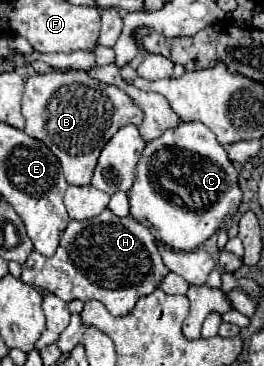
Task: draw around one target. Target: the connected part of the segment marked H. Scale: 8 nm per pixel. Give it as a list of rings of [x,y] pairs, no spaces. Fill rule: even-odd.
[[[105,209],[101,215],[97,215],[93,219],[69,221],[69,225],[65,227],[65,231],[61,235],[57,253],[53,257],[43,257],[41,253],[33,251],[29,255],[29,259],[23,263],[21,281],[41,289],[43,293],[53,293],[67,303],[73,299],[81,299],[81,301],[97,299],[107,307],[107,311],[111,315],[123,317],[123,315],[131,315],[139,297],[151,295],[151,291],[155,291],[155,287],[161,285],[161,281],[165,279],[167,273],[169,273],[169,269],[161,261],[161,255],[155,247],[153,233],[133,217],[117,217],[109,209]]]

